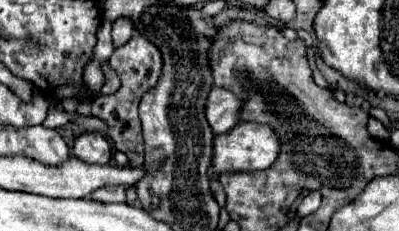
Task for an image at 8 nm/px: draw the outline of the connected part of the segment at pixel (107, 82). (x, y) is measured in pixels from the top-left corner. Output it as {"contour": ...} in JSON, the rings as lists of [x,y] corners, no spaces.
{"contour":[[[108,62],[102,64],[102,72],[104,72],[104,86],[100,90],[100,94],[114,94],[120,88],[120,78],[118,74],[114,74],[114,70],[110,68]]]}

